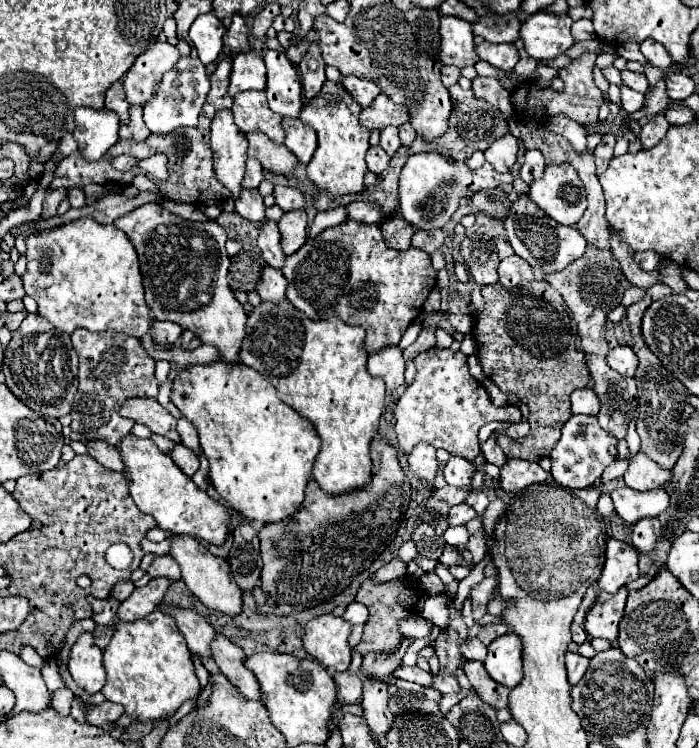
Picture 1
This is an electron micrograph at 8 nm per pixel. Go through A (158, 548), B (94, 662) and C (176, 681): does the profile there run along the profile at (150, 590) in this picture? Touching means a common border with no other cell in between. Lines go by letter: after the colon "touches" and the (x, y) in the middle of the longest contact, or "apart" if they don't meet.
A: apart
B: apart
C: touches (137, 619)

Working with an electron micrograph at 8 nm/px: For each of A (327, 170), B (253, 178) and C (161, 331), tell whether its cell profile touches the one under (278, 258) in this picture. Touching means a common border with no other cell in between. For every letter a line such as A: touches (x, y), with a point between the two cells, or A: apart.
A: apart
B: apart
C: apart

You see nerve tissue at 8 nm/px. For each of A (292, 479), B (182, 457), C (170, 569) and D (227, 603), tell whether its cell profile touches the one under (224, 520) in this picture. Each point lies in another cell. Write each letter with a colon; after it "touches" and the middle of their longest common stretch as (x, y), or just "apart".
A: touches (228, 506)
B: touches (179, 467)
C: apart
D: touches (185, 534)

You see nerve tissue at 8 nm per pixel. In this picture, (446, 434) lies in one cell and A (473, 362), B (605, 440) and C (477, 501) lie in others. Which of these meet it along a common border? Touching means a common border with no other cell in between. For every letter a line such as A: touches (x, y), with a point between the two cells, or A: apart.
A: touches (471, 373)
B: apart
C: apart

